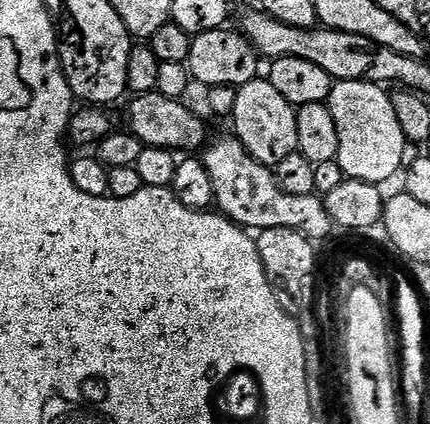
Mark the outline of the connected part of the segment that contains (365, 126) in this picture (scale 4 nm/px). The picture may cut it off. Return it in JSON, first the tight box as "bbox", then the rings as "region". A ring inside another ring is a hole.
{"bbox":[329,79,409,185],"region":[[[348,79],[336,82],[331,89],[329,106],[333,113],[333,121],[337,125],[339,138],[339,157],[337,166],[349,179],[360,179],[366,183],[383,185],[386,179],[391,179],[395,174],[400,174],[403,167],[403,154],[409,146],[407,138],[403,135],[401,121],[397,121],[397,113],[391,104],[391,95],[378,83],[362,83]]]}

